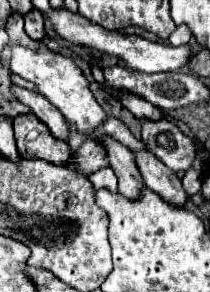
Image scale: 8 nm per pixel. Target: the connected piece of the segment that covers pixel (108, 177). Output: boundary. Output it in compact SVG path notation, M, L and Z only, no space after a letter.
M102 168L94 174L90 174L90 182L92 182L94 190L106 188L110 192L118 192L118 180L116 180L116 174L112 168Z

